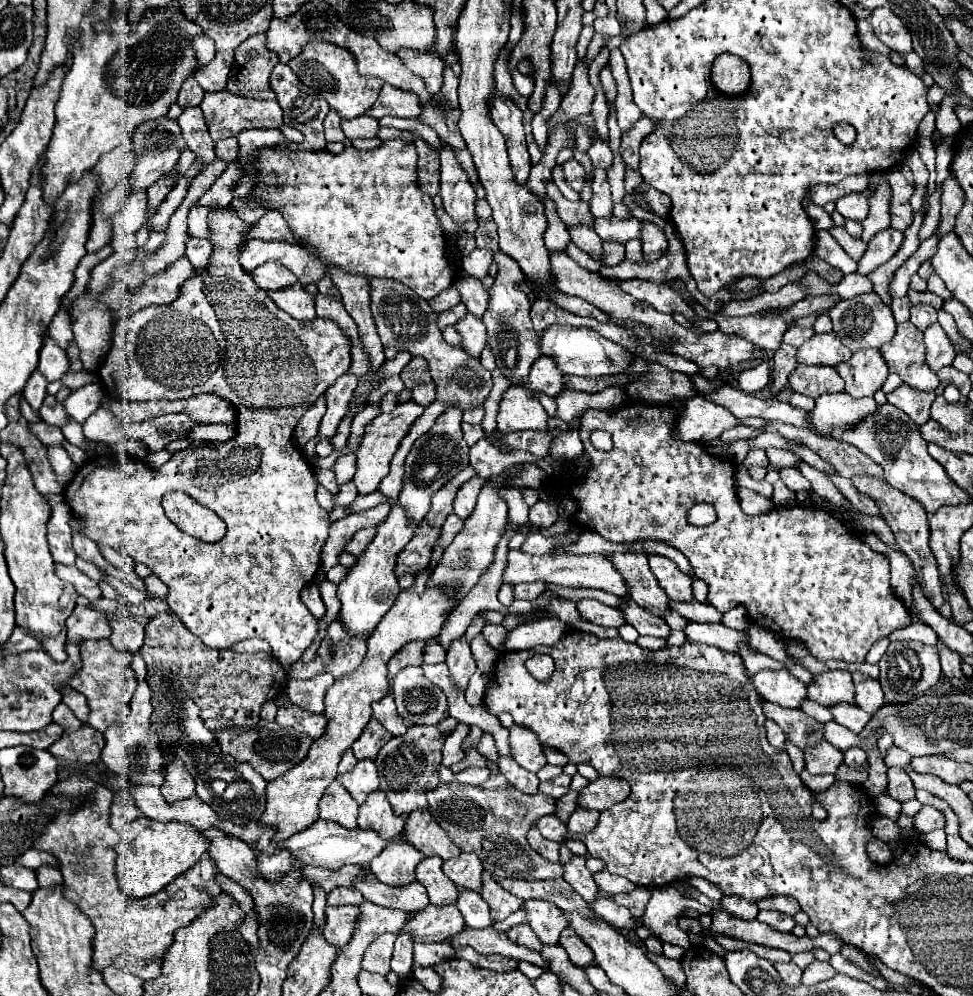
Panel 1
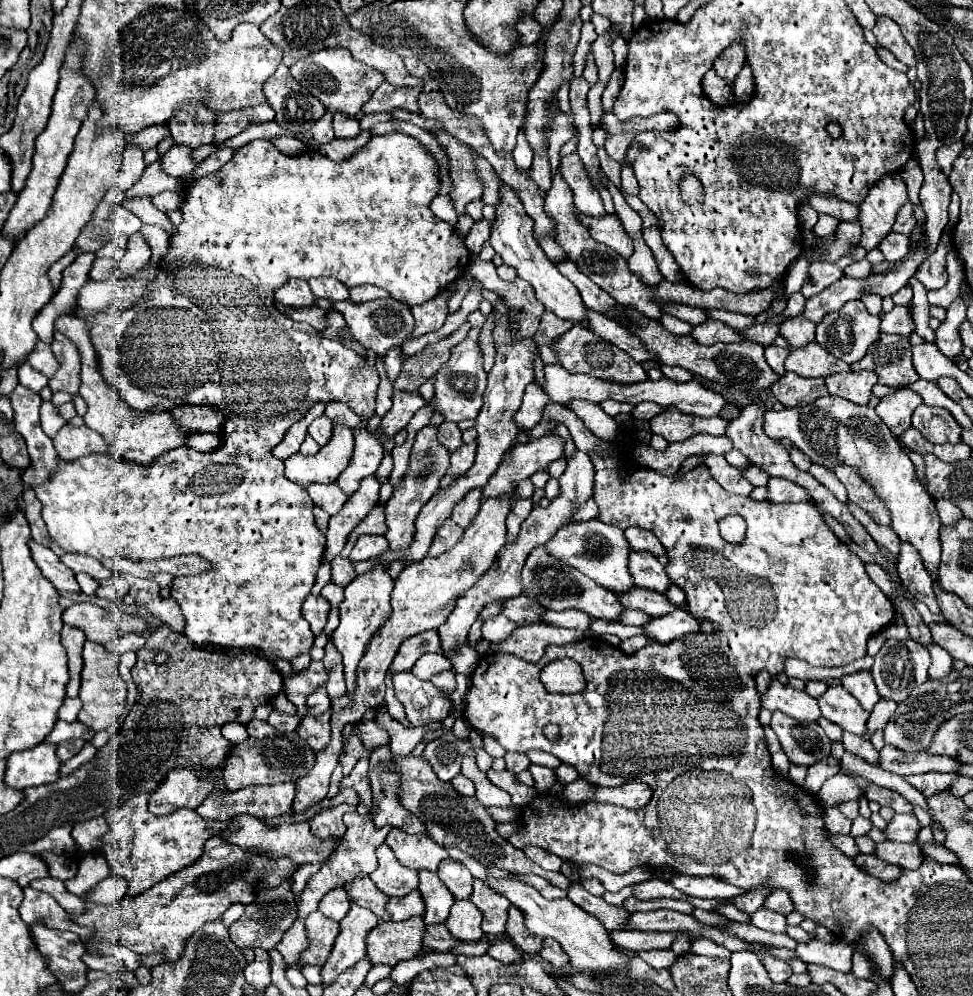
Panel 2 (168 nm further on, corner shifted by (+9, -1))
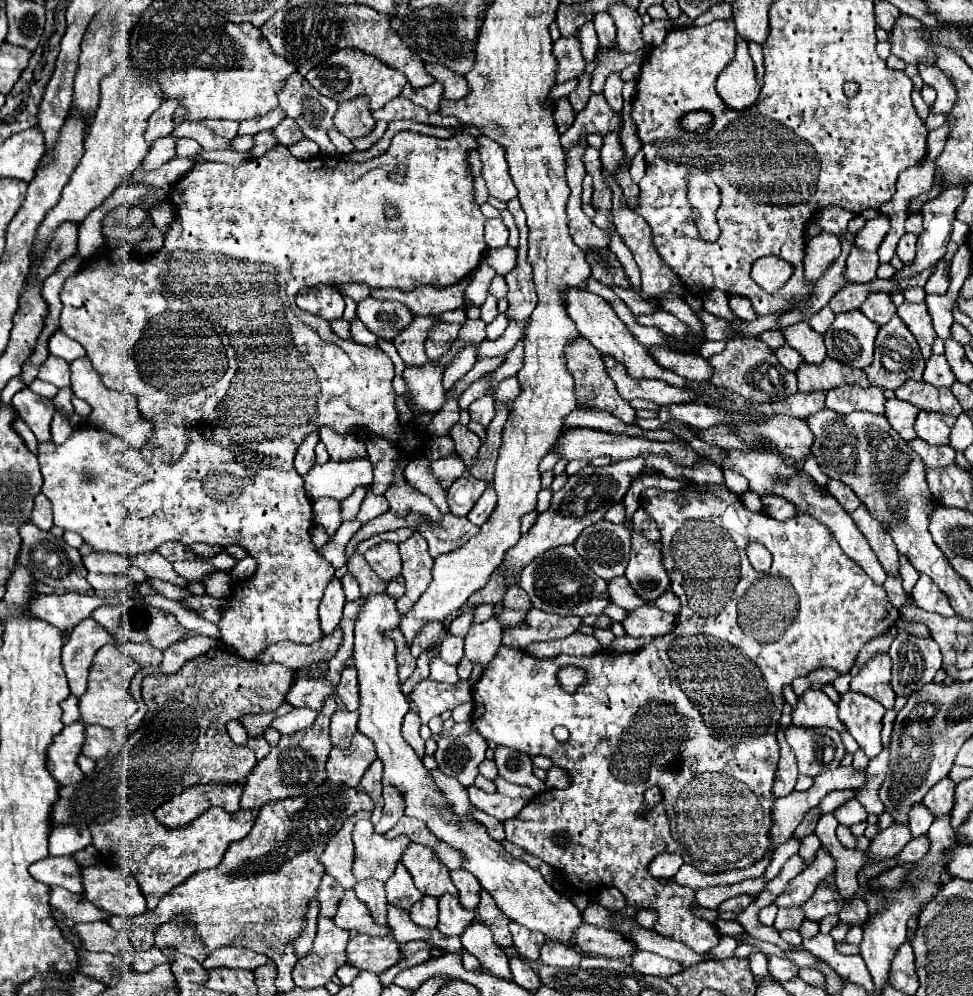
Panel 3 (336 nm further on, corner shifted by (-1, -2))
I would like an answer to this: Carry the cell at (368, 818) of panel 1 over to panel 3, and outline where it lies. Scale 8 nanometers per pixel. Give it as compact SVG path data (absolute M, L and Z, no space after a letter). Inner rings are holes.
M357 820L353 828L353 842L355 842L353 874L357 876L357 882L389 880L395 872L395 864L401 860L401 854L409 844L407 836L387 840L385 836L375 834L371 820Z

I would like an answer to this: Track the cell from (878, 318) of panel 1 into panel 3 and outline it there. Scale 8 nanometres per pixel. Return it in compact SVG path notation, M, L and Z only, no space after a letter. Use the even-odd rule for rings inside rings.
M861 310L837 314L825 332L827 356L853 368L865 368L873 360L873 344L877 332L879 326Z

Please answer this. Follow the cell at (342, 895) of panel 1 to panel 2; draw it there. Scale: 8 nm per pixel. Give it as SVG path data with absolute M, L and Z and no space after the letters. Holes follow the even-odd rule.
M337 889L337 891L329 891L329 895L321 899L319 911L333 921L341 921L349 913L349 905L351 905L349 893L345 889Z

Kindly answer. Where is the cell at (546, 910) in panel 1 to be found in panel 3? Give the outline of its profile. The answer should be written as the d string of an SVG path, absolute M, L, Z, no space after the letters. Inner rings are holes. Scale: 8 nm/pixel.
M515 922L509 924L509 930L511 930L513 944L515 944L517 952L527 960L537 960L539 948L545 944L545 936L541 932L531 932L531 930L523 928L521 924L515 924Z

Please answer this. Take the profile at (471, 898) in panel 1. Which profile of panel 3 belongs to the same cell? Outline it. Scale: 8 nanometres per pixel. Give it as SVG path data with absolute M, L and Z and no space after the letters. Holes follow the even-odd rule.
M473 920L467 926L467 932L463 932L461 936L463 948L477 956L479 962L483 964L483 968L487 968L489 972L493 972L499 978L511 980L511 970L509 970L509 960L503 952L503 948L499 948L491 936L491 930L481 922L481 920Z

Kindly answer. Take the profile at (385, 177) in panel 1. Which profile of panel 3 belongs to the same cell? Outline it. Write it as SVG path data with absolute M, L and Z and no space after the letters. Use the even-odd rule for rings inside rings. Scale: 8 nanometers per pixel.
M399 132L399 134L393 136L391 146L389 146L383 154L379 154L379 156L367 160L367 162L361 162L361 164L359 164L359 162L347 162L347 160L341 160L341 158L331 158L331 156L317 156L317 158L311 158L311 160L297 160L297 158L289 152L289 148L277 144L273 150L265 152L265 156L251 158L251 160L243 162L241 166L215 164L215 162L209 162L209 164L203 164L203 166L195 166L193 170L189 170L183 178L179 178L179 180L171 186L169 198L171 198L171 202L175 204L175 210L177 210L175 216L177 216L177 218L173 220L171 230L165 234L165 244L163 244L163 248L161 248L159 252L155 252L155 254L151 254L151 256L147 256L147 258L145 258L145 256L135 256L135 258L123 258L123 260L119 260L119 262L113 260L111 250L105 250L105 252L99 252L97 256L93 256L93 258L91 258L91 260L89 260L89 262L87 262L75 276L71 276L71 280L67 280L67 284L63 284L63 290L61 290L61 302L63 302L61 330L63 330L69 338L77 340L77 342L87 350L87 358L93 362L95 370L101 374L101 380L103 380L103 384L105 384L107 388L113 388L113 390L117 390L117 392L131 392L131 394L137 394L137 398L139 398L139 412L141 412L145 418L155 420L155 436L151 438L151 444L143 448L143 452L133 450L133 448L129 448L129 444L125 444L121 438L115 438L113 434L109 434L109 432L101 432L101 430L97 430L97 428L91 428L91 426L77 428L77 430L73 432L73 436L71 436L65 444L61 444L61 446L55 446L53 442L39 444L39 454L37 454L37 458L39 458L41 474L43 474L43 486L41 486L41 492L43 492L43 494L51 500L51 504L53 504L53 520L55 520L55 526L61 526L63 530L77 532L77 534L85 540L85 544L91 546L93 552L123 554L123 556L127 556L127 558L129 558L129 556L137 556L137 554L141 554L141 552L155 552L155 550L157 550L161 544L165 544L165 542L181 542L181 544L187 544L187 546L197 544L197 542L203 542L203 544L221 546L221 548L231 546L231 544L237 544L237 546L245 548L247 554L249 554L251 558L257 560L257 572L255 572L255 576L251 578L251 580L255 580L255 582L241 582L241 592L233 592L231 598L225 598L225 604L219 608L221 620L219 620L217 628L219 628L219 632L221 632L221 642L225 642L227 646L231 646L233 650L237 650L239 656L243 656L243 658L247 658L247 660L253 660L253 658L255 658L257 654L261 654L261 650L265 650L269 644L277 644L277 642L283 642L283 640L295 642L295 644L313 644L313 642L321 640L321 638L323 638L323 632L321 632L321 628L319 628L317 606L319 606L319 602L321 602L321 598L323 598L323 592L325 592L327 584L329 584L331 578L333 578L335 568L333 568L331 564L327 564L327 560L323 558L323 554L319 552L319 548L313 546L313 542L311 542L311 532L309 532L309 530L311 530L311 526L313 526L313 504L311 504L309 496L305 494L303 478L297 474L297 470L295 470L295 466L293 466L295 452L283 452L283 450L279 452L279 442L285 442L285 440L287 440L289 444L293 444L293 448L299 448L299 444L303 442L303 438L305 438L309 432L313 432L315 426L321 426L321 424L323 424L323 426L331 426L331 428L335 428L335 432L339 432L339 434L343 434L343 432L347 434L347 432L351 432L355 426L363 426L363 428L367 428L369 432L379 434L379 436L383 436L383 438L395 442L397 448L403 450L405 454L417 454L417 452L421 452L421 450L427 448L427 444L429 444L429 434L425 434L425 432L421 432L421 430L411 432L411 430L407 430L407 428L401 428L401 424L399 424L399 420L397 420L397 410L395 410L395 390L393 390L393 386L391 386L391 380L393 380L393 362L389 360L389 356L387 356L381 348L361 346L361 344L355 344L353 340L347 340L347 342L349 342L349 344L347 344L349 350L347 350L345 346L341 346L341 338L333 334L333 330L331 330L331 326L329 326L327 320L321 320L319 316L313 316L313 314L309 314L309 312L301 312L301 310L297 308L297 305L295 304L295 296L297 296L297 292L299 292L301 288L305 288L305 286L317 286L317 284L345 284L345 282L363 282L363 284L367 284L369 288L397 288L397 290L401 290L401 292L413 292L413 290L419 288L419 286L445 288L445 286L453 286L453 284L461 282L469 272L473 272L473 270L481 264L481 258L483 258L483 254L485 254L485 250L487 250L487 244L485 244L485 238L483 238L485 216L481 214L479 206L473 204L473 180L471 180L471 172L467 172L467 170L469 170L469 164L467 164L467 152L469 152L471 148L477 148L477 142L473 140L473 136L469 136L469 134L465 134L465 132L455 132L453 138L449 138L449 140L439 140L439 138L423 136L423 134L415 134L415 132ZM387 206L397 208L397 216L395 216L395 218L389 218L389 216L385 214L385 208L387 208ZM283 304L287 304L287 308L285 308L285 320L287 320L287 326L283 326ZM209 420L217 420L217 426L215 426L215 430L213 430L213 432L215 432L215 434L213 434L213 440L203 440L203 438L199 438L199 434L193 434L193 422L197 422L197 424L207 424L207 426L213 428L213 424L209 424Z

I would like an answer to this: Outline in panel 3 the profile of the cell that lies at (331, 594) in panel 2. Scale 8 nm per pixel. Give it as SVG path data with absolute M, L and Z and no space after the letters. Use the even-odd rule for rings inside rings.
M345 574L345 576L341 578L341 584L343 584L343 590L345 590L345 598L347 598L349 602L361 598L359 584L357 584L357 580L355 580L351 574Z

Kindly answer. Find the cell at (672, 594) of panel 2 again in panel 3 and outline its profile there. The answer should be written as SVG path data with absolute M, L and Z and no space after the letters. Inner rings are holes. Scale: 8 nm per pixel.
M667 590L661 598L655 600L655 606L659 606L665 612L675 612L677 614L679 612L679 598L671 590Z

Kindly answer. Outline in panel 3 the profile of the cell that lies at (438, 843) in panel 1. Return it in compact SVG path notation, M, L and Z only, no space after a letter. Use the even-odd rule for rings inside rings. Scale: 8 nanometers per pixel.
M411 842L407 846L407 852L403 852L401 862L423 894L439 898L449 892L457 896L455 884L451 884L451 872L443 868L443 864L439 864L439 858L435 856L435 852L431 852L431 848L423 848L423 844Z

